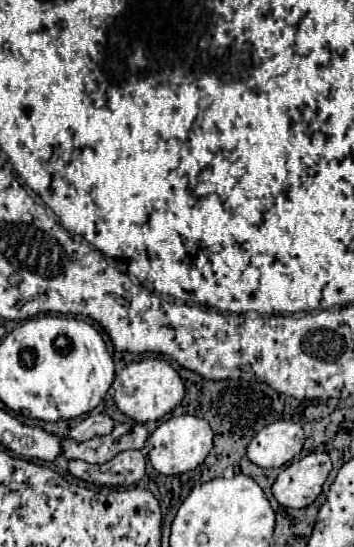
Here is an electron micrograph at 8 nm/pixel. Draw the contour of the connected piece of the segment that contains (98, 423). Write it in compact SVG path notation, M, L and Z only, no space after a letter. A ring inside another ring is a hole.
M89 414L83 422L79 422L75 428L71 428L69 438L75 438L77 442L85 442L85 440L91 440L95 436L111 434L113 426L115 424L107 414Z

